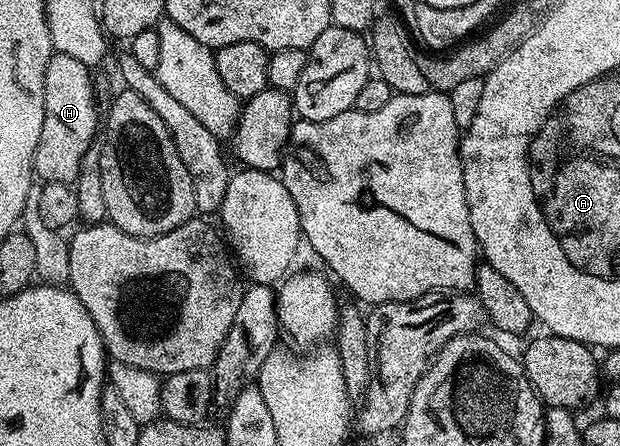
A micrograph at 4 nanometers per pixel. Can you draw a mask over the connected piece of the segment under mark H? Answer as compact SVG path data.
M61 52L52 55L46 66L42 138L38 138L38 150L32 163L35 175L39 179L41 176L41 181L71 185L80 172L86 150L97 139L96 92L92 89L92 76L88 72L91 72L89 65Z

